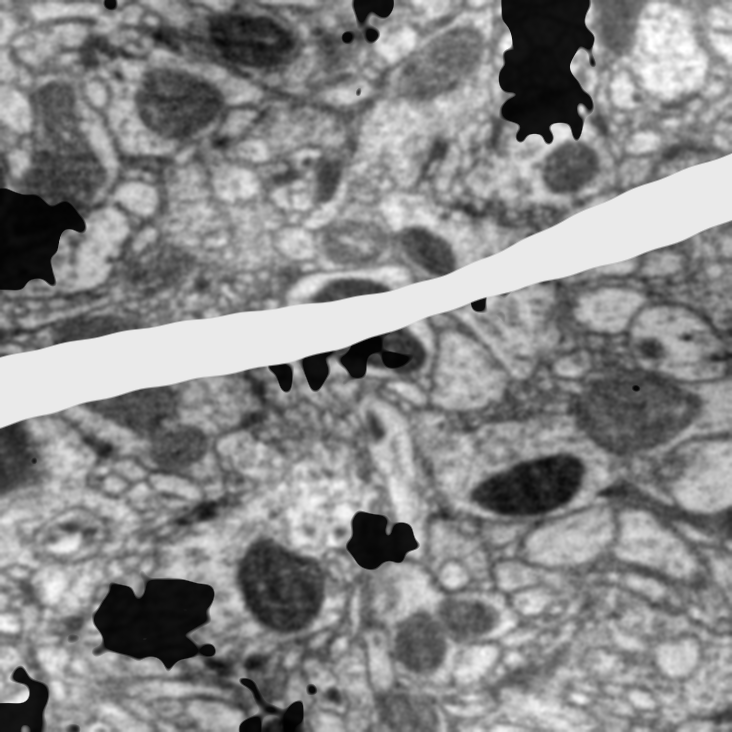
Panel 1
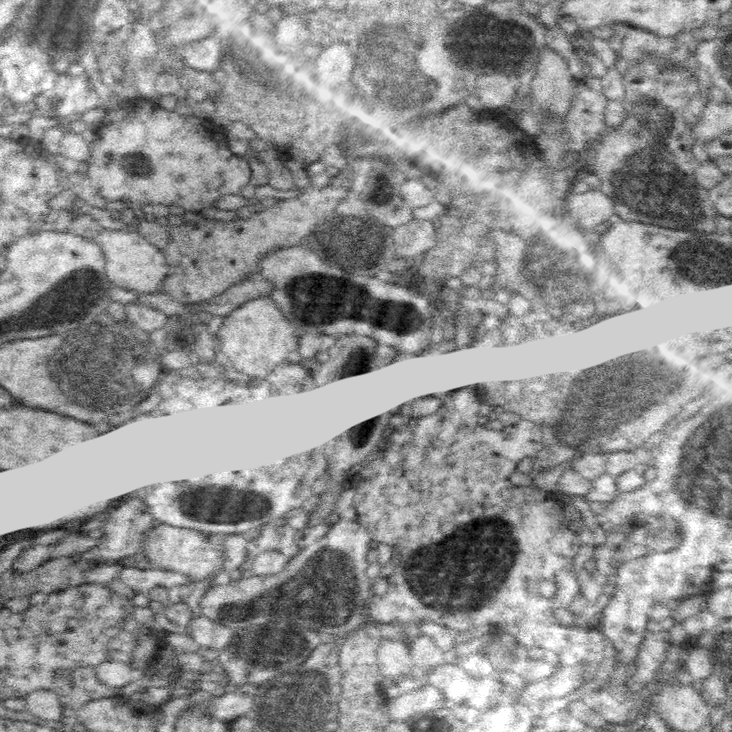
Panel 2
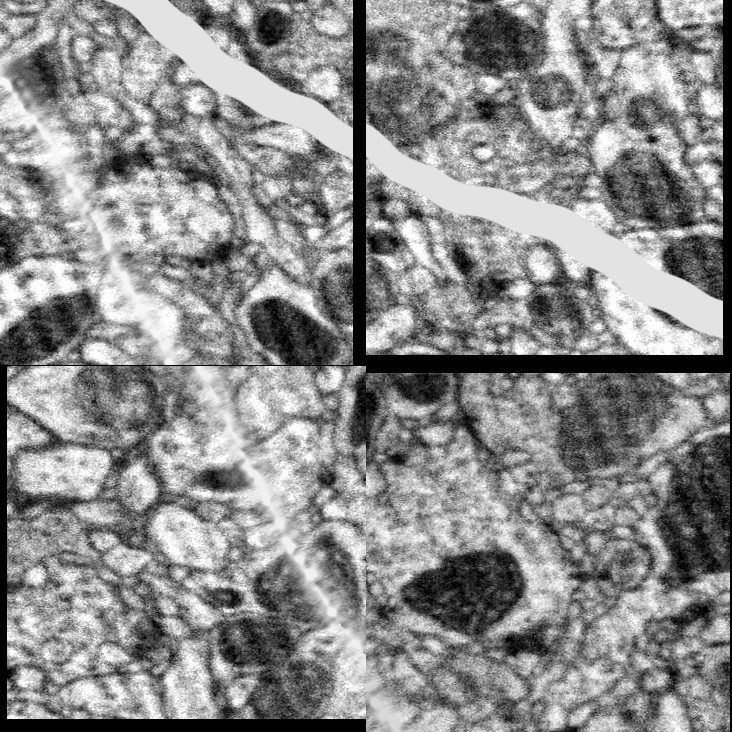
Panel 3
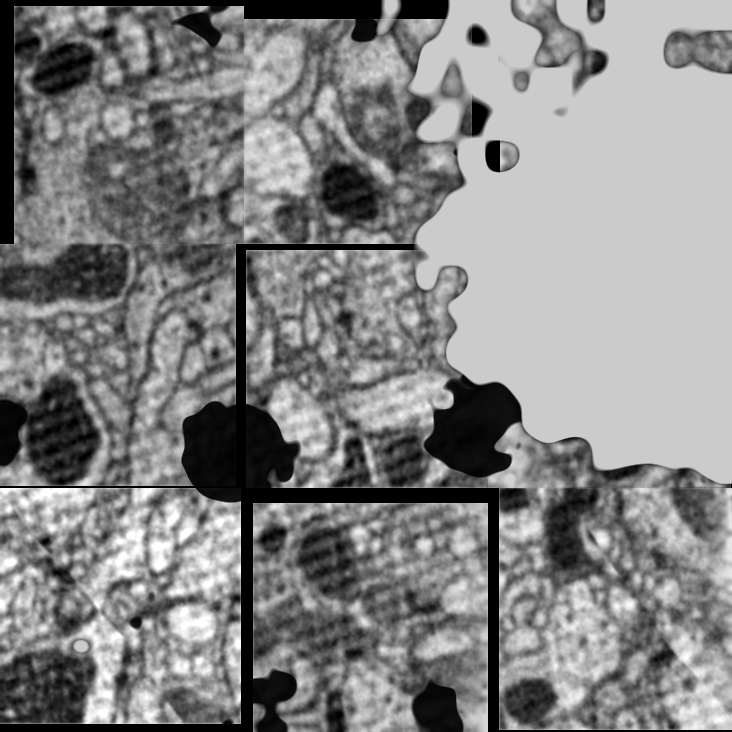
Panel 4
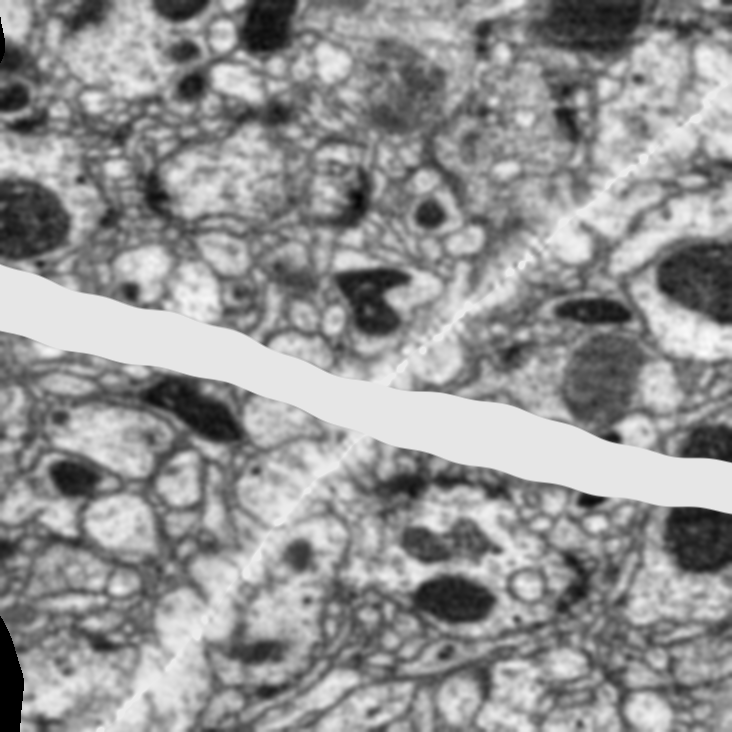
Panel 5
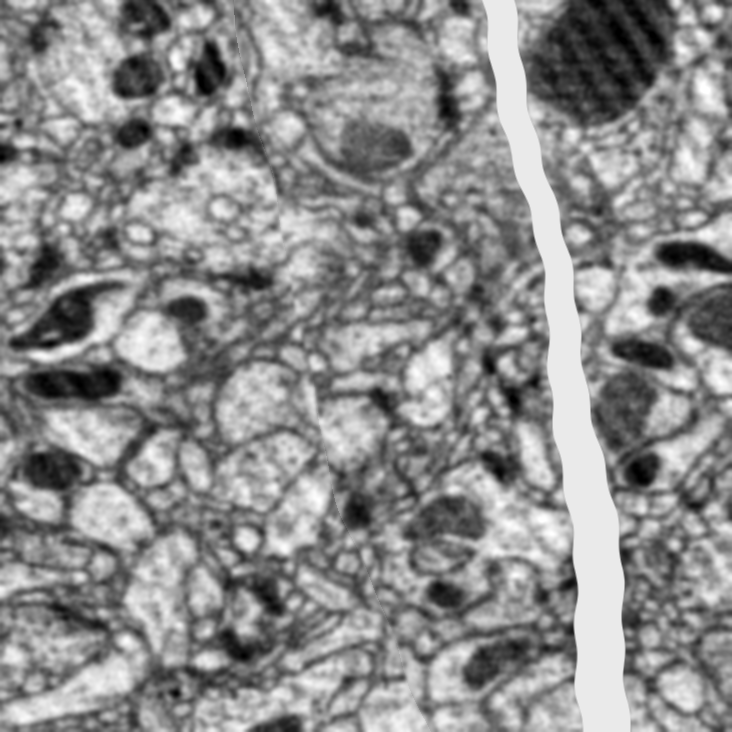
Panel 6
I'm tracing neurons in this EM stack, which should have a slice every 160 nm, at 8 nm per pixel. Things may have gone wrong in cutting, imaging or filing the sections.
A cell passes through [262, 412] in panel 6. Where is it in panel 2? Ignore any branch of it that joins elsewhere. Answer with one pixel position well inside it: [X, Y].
[255, 337]

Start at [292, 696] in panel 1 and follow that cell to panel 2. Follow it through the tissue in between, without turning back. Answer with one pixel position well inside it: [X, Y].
[425, 655]

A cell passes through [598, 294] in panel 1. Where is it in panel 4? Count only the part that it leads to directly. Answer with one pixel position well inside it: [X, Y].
[271, 153]

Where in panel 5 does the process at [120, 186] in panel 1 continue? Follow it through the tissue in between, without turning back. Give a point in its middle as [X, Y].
[573, 246]

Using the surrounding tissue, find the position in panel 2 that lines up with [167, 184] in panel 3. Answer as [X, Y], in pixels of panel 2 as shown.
[169, 144]

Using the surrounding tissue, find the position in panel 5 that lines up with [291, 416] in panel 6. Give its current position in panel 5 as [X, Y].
[316, 442]

